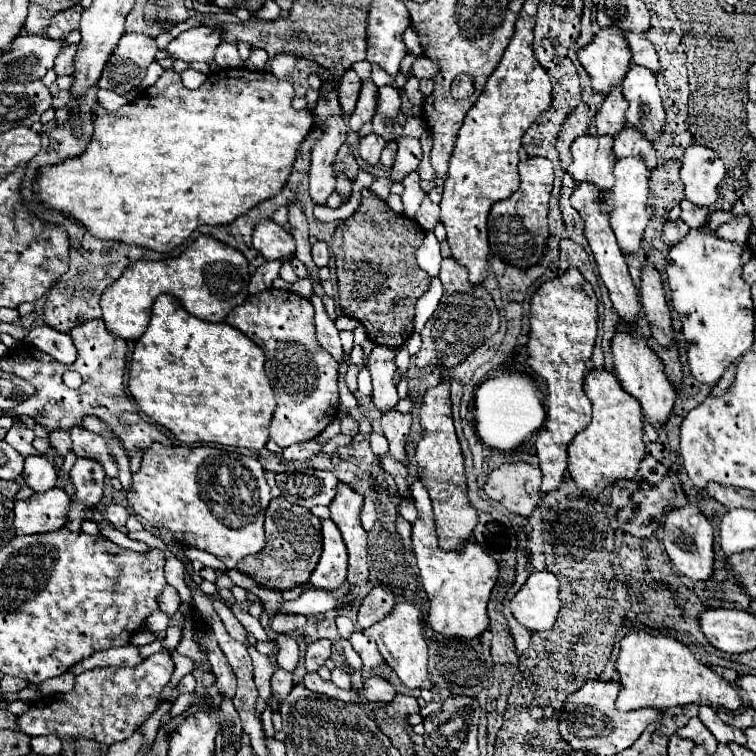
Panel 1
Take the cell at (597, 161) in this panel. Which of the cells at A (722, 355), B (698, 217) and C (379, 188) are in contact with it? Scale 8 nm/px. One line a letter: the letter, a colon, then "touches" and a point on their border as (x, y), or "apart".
A: apart
B: apart
C: apart

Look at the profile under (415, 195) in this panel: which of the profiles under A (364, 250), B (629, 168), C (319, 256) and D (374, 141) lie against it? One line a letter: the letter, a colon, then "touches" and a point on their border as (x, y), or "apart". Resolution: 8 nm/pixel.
A: touches (407, 216)
B: apart
C: apart
D: apart

